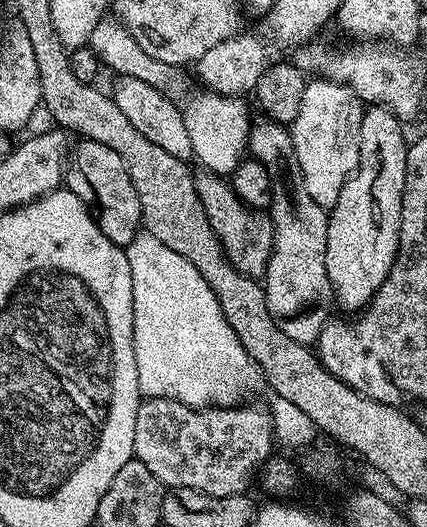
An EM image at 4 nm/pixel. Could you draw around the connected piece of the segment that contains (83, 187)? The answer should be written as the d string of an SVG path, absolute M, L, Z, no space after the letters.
M89 139L77 144L76 152L74 147L65 166L63 186L88 206L98 229L102 229L111 243L127 248L142 227L138 189L134 189L134 181L130 181L130 173L126 173L126 165L114 149L106 149L106 145L98 145Z

